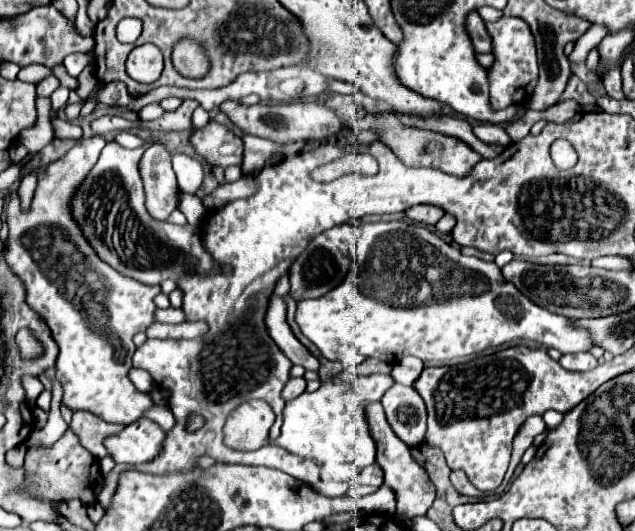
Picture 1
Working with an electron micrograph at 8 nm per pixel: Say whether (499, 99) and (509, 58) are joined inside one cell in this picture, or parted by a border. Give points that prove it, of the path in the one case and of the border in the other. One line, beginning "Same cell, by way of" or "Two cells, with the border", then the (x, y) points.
Same cell, by way of (507, 80)

